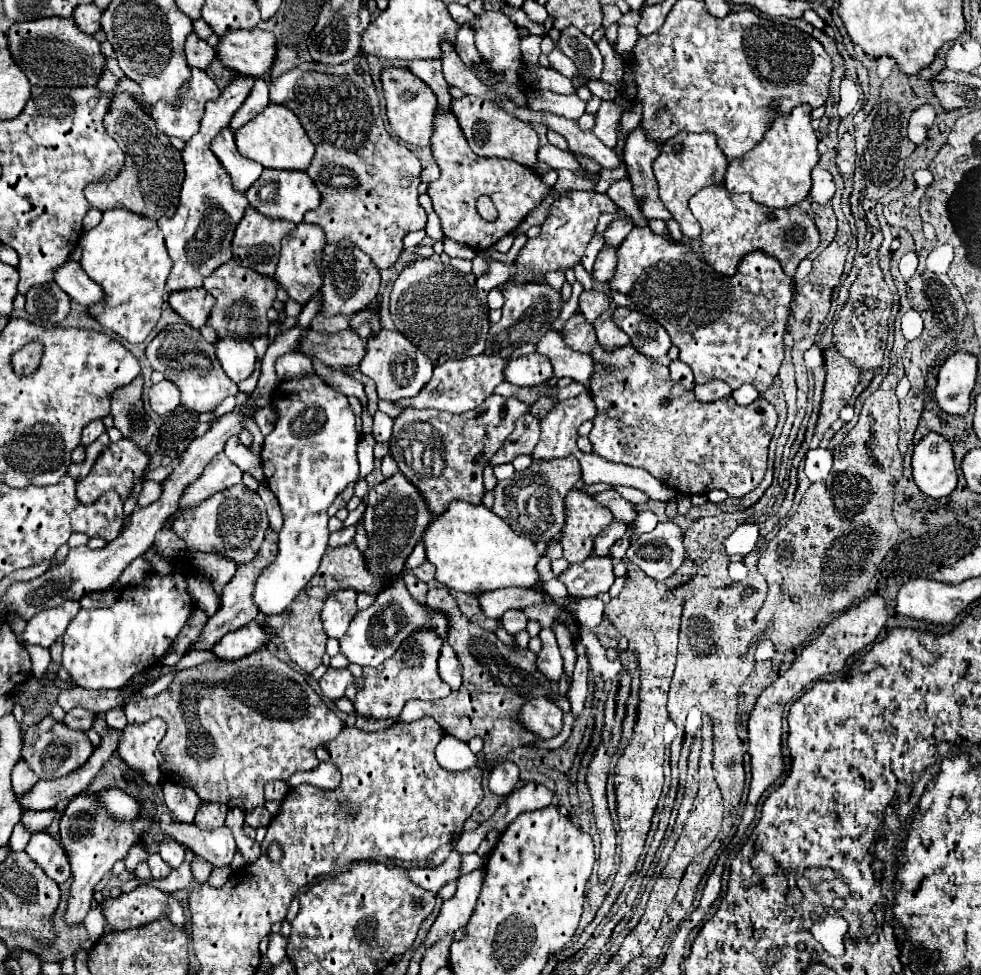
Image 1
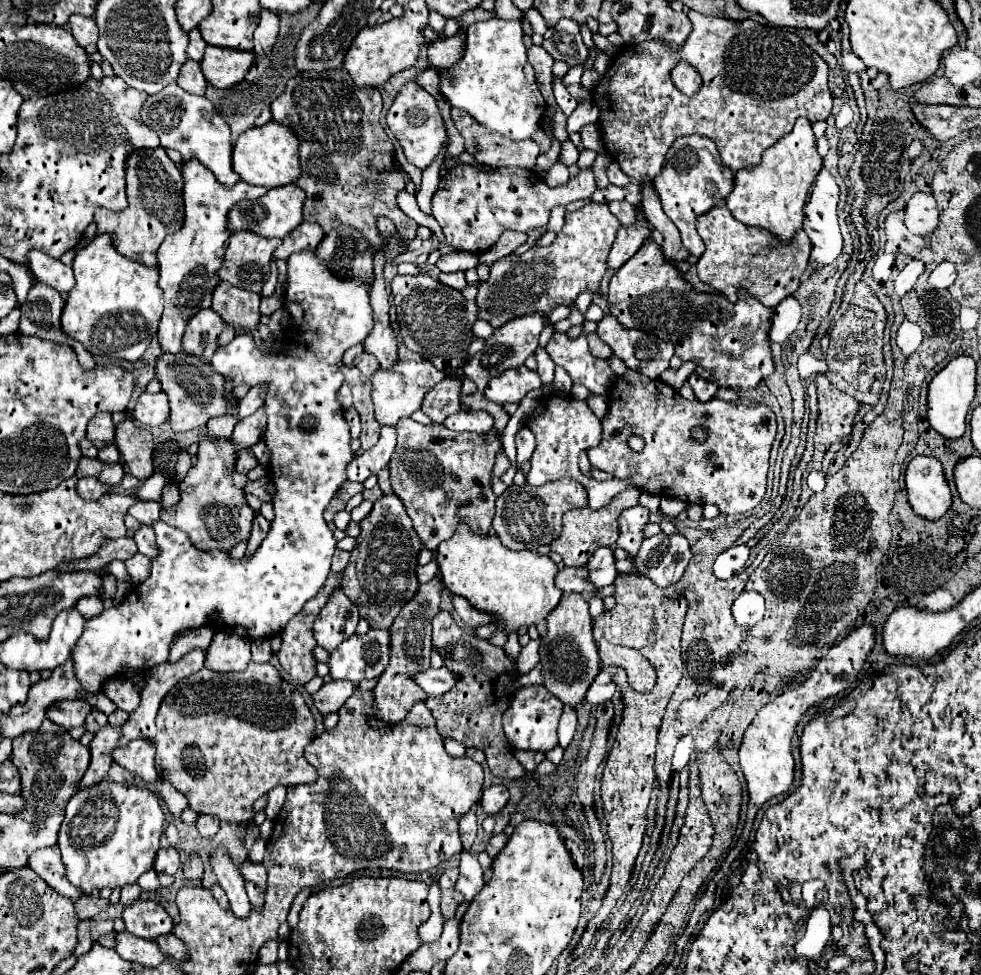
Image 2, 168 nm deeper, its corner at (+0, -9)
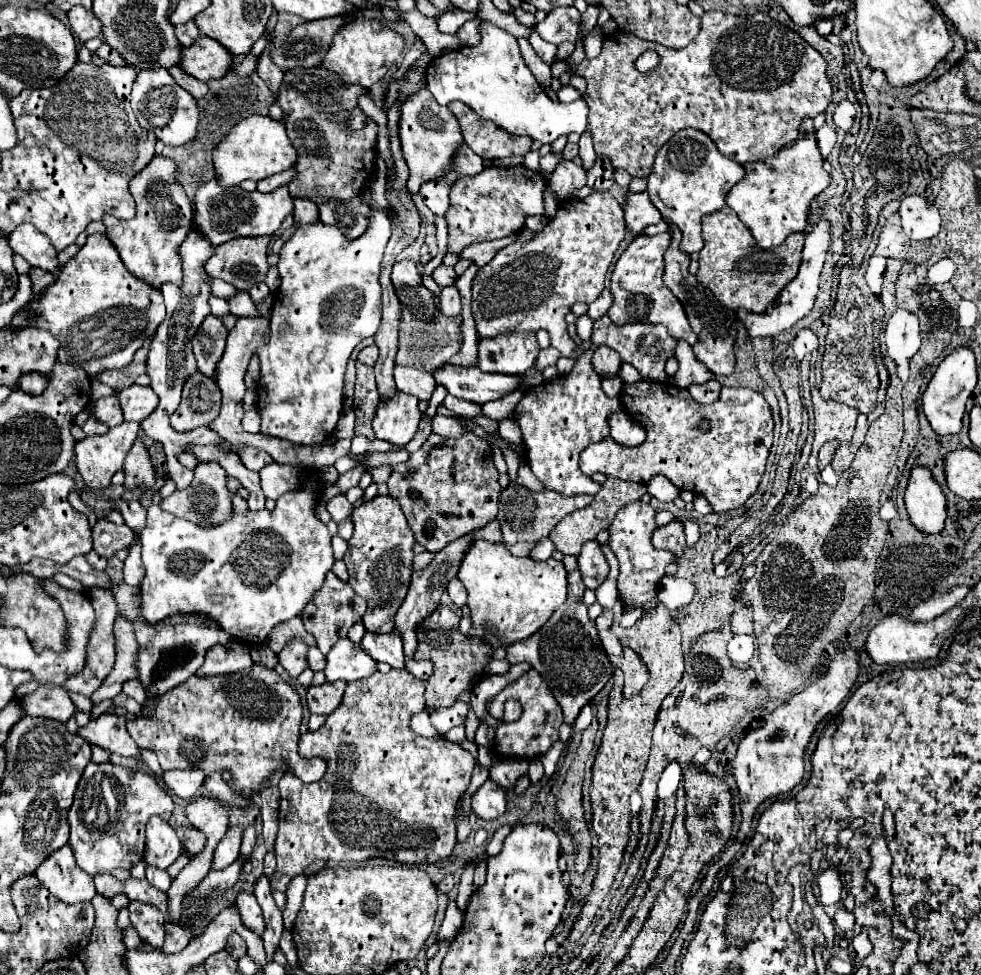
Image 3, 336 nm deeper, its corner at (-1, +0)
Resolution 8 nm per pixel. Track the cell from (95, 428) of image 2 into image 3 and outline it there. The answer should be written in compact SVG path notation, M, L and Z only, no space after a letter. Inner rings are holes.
M115 394L113 396L105 396L105 398L99 398L95 402L95 410L93 412L95 412L97 420L101 420L103 424L107 424L109 428L123 422L121 408L119 408L119 398Z

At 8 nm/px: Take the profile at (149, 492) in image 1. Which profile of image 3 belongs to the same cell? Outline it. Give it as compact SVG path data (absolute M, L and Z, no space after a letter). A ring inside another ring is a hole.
M104 518L97 520L92 530L93 550L100 556L111 558L117 550L129 548L135 535L126 524L113 524Z

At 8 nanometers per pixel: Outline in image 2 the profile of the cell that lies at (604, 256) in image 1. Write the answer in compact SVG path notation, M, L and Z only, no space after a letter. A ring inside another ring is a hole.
M642 213L638 215L638 225L636 227L630 227L630 229L620 227L618 235L616 235L616 241L614 241L614 245L608 253L608 269L612 269L612 271L620 269L640 249L640 245L648 237L650 237L650 227L648 227Z

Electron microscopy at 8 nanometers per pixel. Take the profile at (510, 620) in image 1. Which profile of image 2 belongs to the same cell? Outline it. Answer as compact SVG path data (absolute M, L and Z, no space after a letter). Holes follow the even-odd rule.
M512 631L512 633L508 633L508 643L504 645L504 651L506 651L510 657L518 657L518 653L520 653L518 631Z

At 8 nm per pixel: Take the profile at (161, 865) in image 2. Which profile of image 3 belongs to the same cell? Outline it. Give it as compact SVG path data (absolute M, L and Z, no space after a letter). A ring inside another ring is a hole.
M151 816L151 820L147 822L145 834L147 834L145 862L149 866L167 870L183 850L181 840L177 838L175 830L163 818Z

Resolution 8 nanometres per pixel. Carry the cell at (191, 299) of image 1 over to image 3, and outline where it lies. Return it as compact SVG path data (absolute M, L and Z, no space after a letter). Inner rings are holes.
M207 316L205 324L197 330L197 336L193 338L193 354L199 364L199 372L213 378L215 376L215 366L223 356L225 350L225 338L227 338L227 328L217 316Z

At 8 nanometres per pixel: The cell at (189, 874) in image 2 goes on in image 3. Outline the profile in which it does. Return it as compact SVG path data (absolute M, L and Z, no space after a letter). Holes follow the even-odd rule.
M189 826L189 828L185 830L183 850L185 850L189 856L197 856L197 854L203 850L203 846L205 846L205 836L203 836L197 828Z

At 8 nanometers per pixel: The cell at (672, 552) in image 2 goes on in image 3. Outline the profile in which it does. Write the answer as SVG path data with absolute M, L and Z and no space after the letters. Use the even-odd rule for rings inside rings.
M679 520L669 522L667 526L661 526L653 534L653 544L655 548L669 548L671 552L677 552L681 556L685 552L685 534L683 534L683 524Z

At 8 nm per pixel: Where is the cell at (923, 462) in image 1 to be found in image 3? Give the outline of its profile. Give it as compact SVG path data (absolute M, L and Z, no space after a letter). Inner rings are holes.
M913 468L905 490L905 508L911 524L923 534L937 534L945 522L945 494L925 468Z

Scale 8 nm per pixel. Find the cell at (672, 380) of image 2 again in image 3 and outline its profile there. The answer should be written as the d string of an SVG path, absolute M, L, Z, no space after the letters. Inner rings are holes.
M673 228L671 232L671 246L667 248L663 262L665 262L665 272L663 272L663 284L677 296L677 300L683 304L687 320L697 334L697 344L693 346L693 352L705 368L715 374L715 376L731 376L735 370L735 342L737 342L737 332L739 332L739 318L733 310L721 306L715 296L707 288L703 288L695 276L687 272L689 268L689 256L679 250L681 242L681 232Z

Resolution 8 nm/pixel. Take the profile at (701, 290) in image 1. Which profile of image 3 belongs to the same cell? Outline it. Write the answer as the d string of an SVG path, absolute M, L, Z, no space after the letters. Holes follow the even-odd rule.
M639 234L633 238L633 242L625 248L621 258L617 260L613 274L611 274L611 294L613 294L613 304L609 308L609 318L613 324L623 326L623 324L633 324L633 322L651 322L651 324L665 324L669 334L673 338L681 338L689 342L691 346L697 342L695 332L689 328L685 310L681 302L665 288L663 284L663 254L671 244L671 234Z

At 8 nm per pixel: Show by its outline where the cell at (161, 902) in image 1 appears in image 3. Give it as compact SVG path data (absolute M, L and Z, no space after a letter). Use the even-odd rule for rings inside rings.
M129 902L131 912L131 924L137 930L137 934L153 948L163 950L165 940L165 916L157 906L141 904L141 902Z

